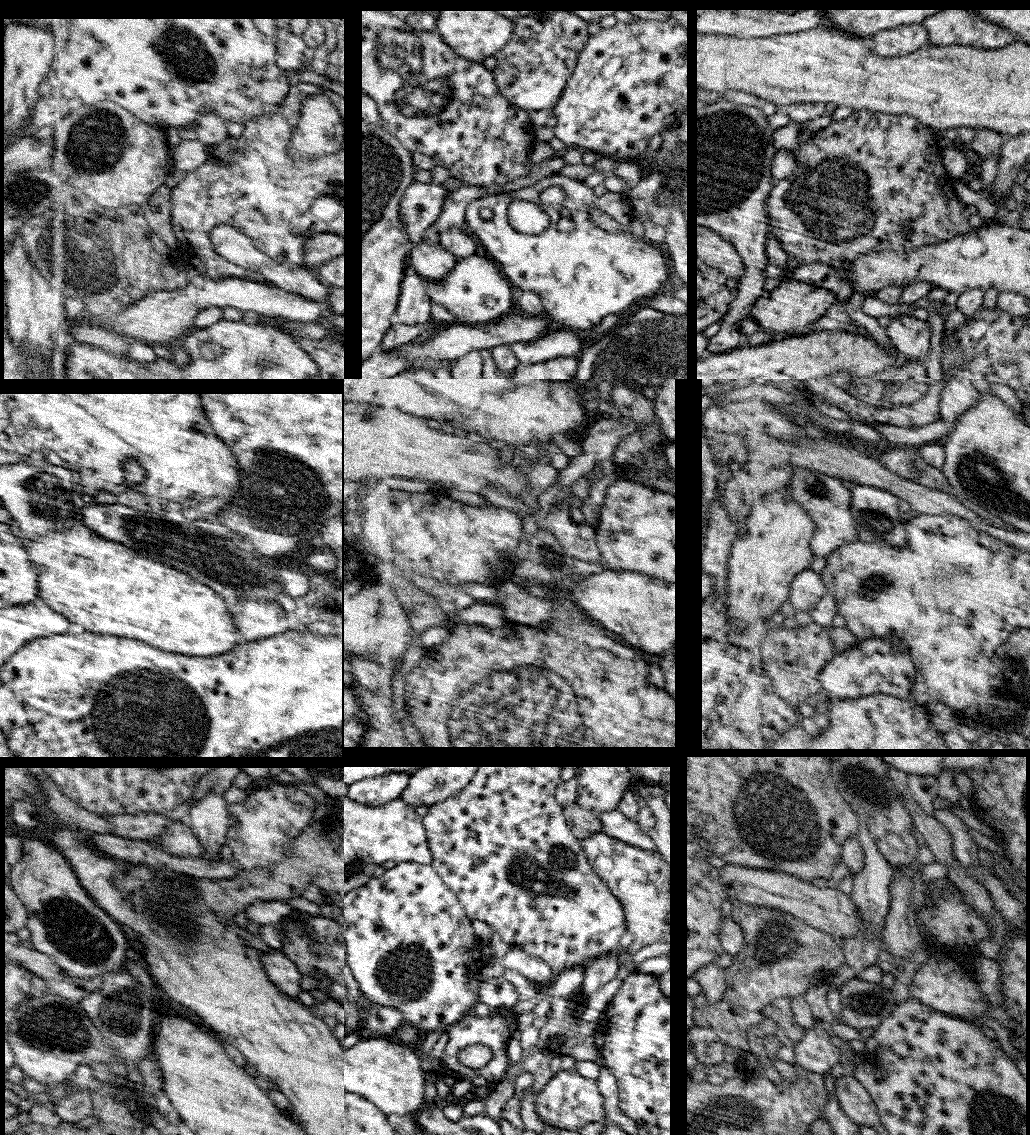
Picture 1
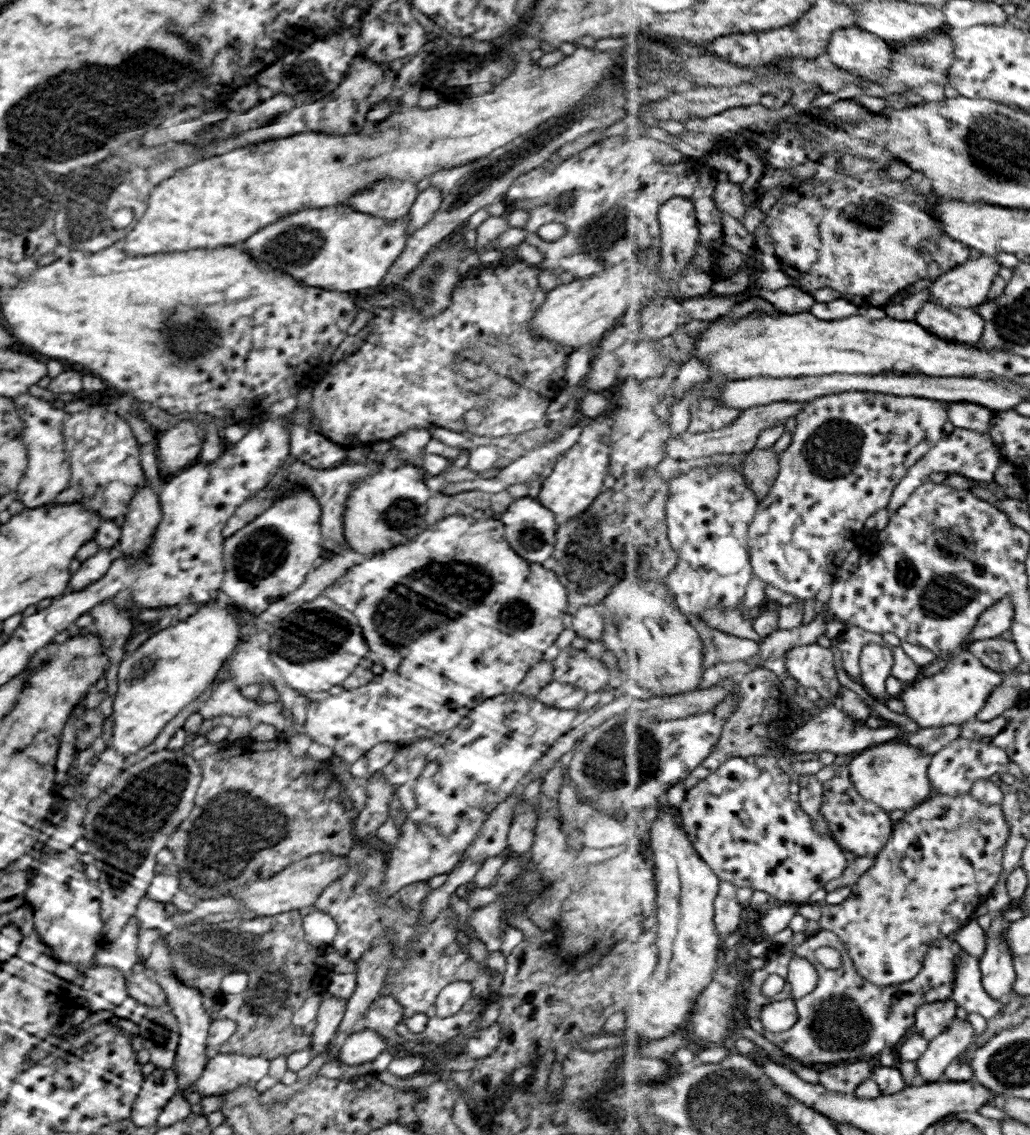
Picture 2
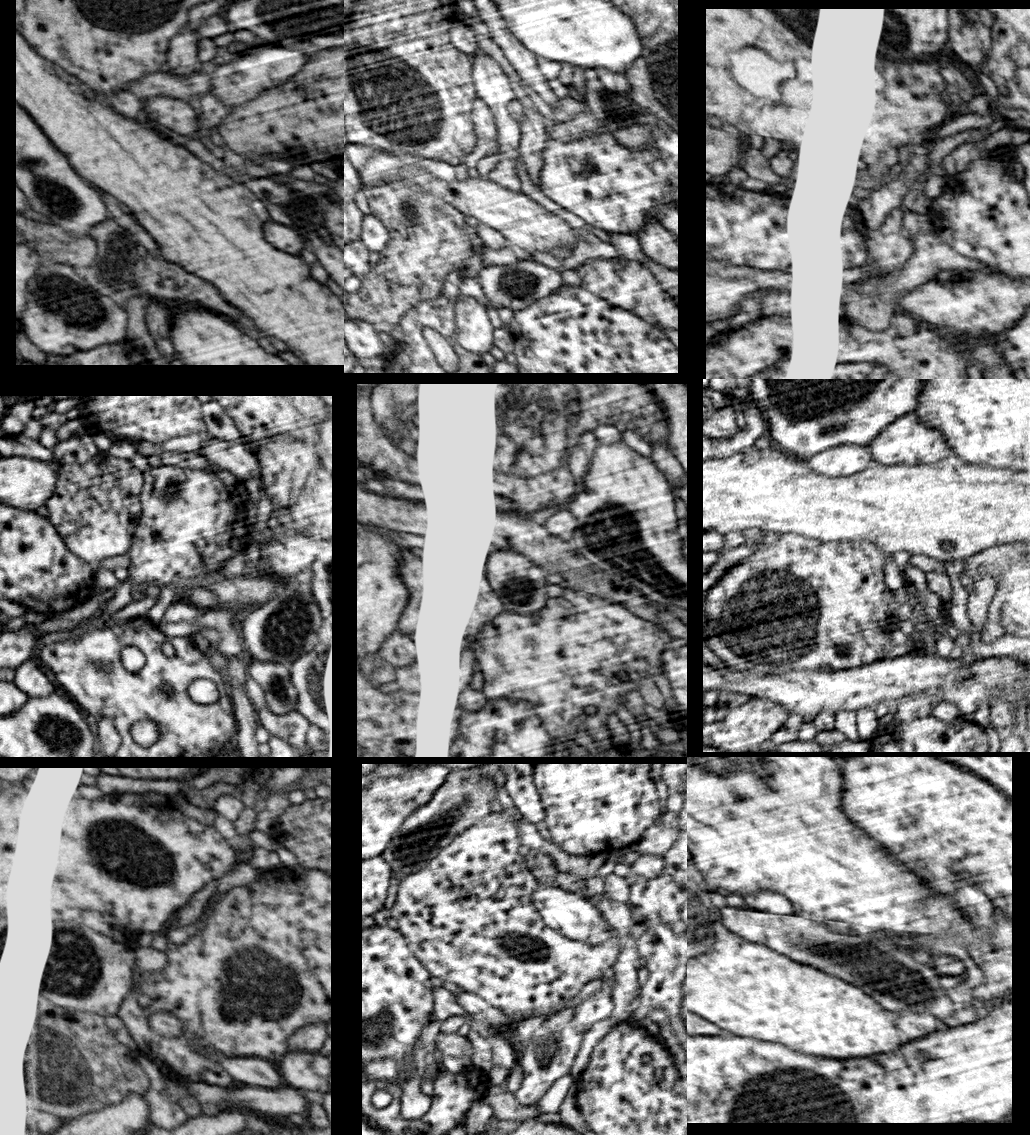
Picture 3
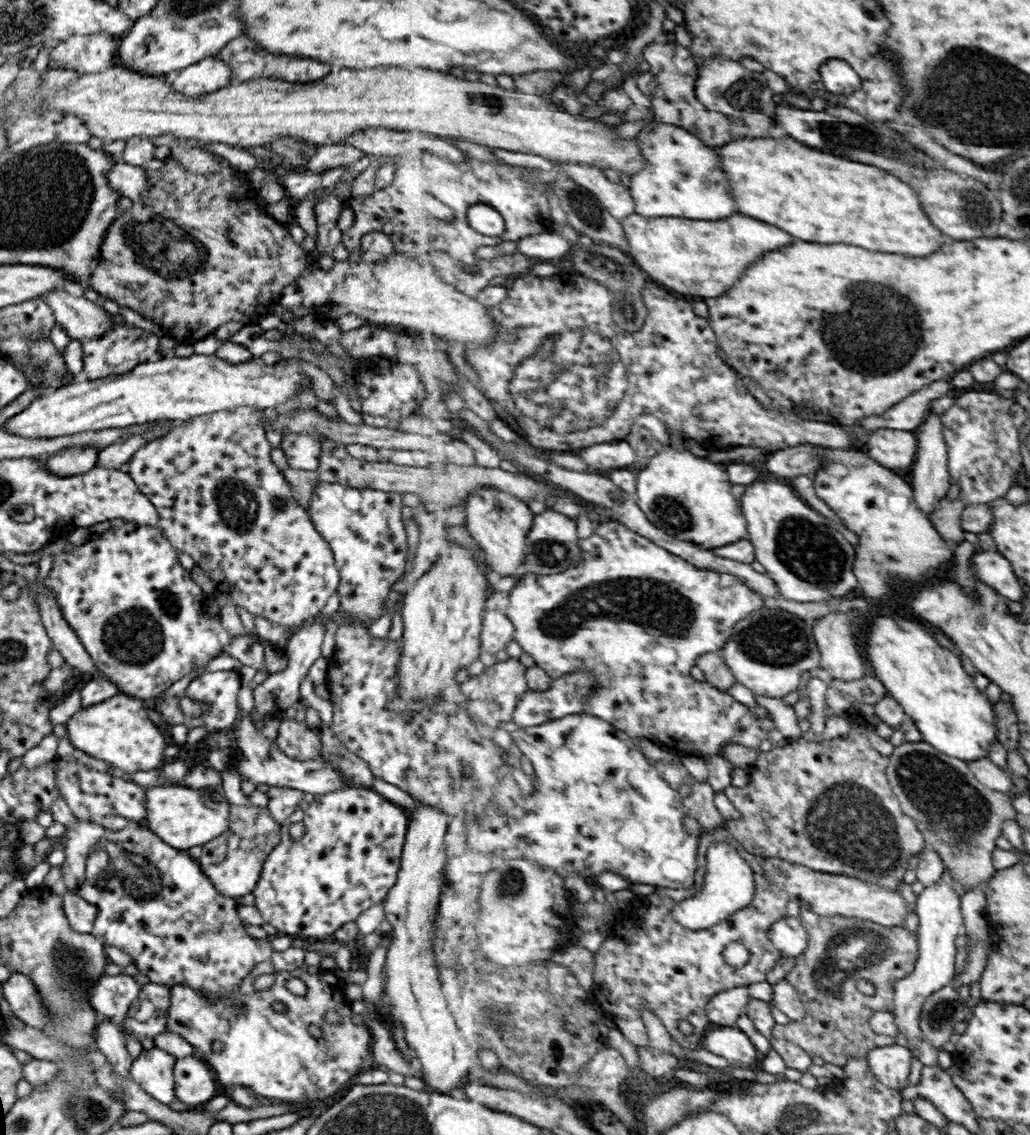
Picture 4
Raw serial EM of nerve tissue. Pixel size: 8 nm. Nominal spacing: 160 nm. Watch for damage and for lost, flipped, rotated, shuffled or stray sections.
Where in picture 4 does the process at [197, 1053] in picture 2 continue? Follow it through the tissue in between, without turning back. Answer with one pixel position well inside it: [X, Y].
[940, 909]

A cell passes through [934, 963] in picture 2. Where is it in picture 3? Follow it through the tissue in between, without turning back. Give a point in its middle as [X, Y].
[185, 730]

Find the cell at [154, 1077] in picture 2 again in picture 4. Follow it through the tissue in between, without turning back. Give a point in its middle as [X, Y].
[937, 1085]

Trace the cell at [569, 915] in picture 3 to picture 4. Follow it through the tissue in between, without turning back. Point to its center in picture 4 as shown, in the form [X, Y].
[369, 547]

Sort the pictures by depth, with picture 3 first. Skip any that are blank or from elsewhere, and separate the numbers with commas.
3, 1, 4, 2

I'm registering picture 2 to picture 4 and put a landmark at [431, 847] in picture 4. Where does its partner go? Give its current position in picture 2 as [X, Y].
[660, 820]

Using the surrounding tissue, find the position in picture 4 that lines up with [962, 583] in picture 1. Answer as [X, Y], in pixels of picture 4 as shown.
[651, 603]

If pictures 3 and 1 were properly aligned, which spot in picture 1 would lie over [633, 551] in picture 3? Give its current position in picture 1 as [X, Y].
[1000, 482]

